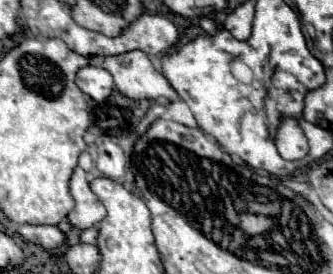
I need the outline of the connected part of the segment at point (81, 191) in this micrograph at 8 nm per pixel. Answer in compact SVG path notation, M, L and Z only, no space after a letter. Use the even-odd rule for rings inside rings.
M75 168L73 176L71 176L71 196L75 200L75 208L71 210L67 220L75 228L85 230L85 228L97 226L103 220L105 208L99 202L99 198L91 192L87 172L83 168Z

